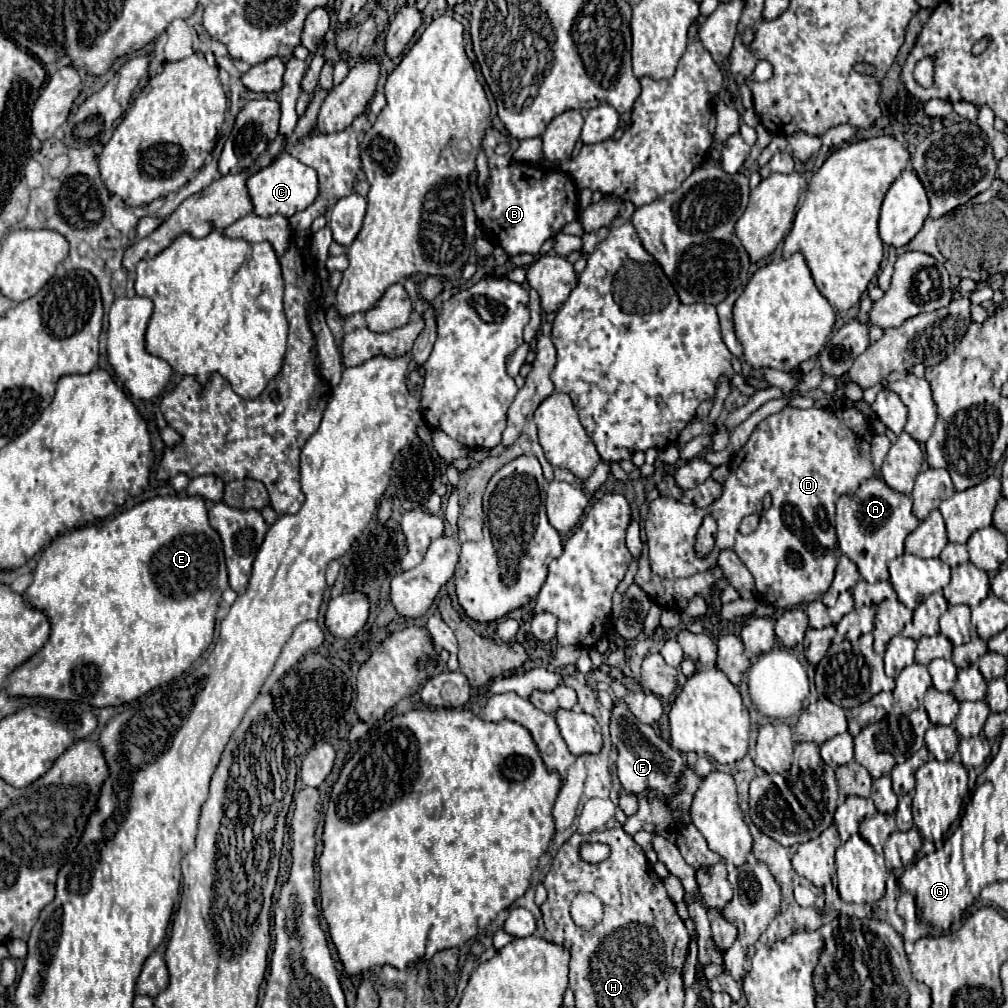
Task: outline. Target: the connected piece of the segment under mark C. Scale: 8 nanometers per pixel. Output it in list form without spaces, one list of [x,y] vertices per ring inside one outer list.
[[[284,151],[276,157],[276,161],[270,167],[254,173],[248,179],[248,191],[254,203],[256,215],[260,217],[284,215],[286,219],[290,219],[296,211],[304,211],[304,207],[310,207],[314,203],[316,195],[320,193],[320,187],[318,187],[316,171]]]

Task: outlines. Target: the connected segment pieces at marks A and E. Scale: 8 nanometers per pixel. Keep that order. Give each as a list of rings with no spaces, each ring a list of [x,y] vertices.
[[[866,479],[854,493],[836,501],[838,547],[848,555],[868,583],[888,581],[888,563],[904,553],[904,539],[920,525],[912,515],[912,497],[888,487],[882,479]]]
[[[168,495],[168,497],[154,497],[148,499],[128,511],[122,511],[114,515],[112,519],[98,521],[98,525],[86,525],[82,529],[64,533],[56,537],[42,553],[36,569],[34,569],[34,581],[26,591],[26,603],[30,607],[40,609],[48,621],[50,621],[50,639],[48,643],[24,665],[20,665],[10,677],[6,691],[10,697],[42,697],[42,699],[58,699],[58,701],[80,701],[88,703],[92,707],[112,707],[112,705],[124,705],[140,695],[148,693],[154,687],[160,687],[174,677],[182,675],[200,655],[206,651],[206,647],[214,639],[214,617],[218,609],[220,595],[228,589],[228,575],[226,575],[226,565],[224,565],[224,553],[222,553],[222,541],[218,533],[210,527],[208,523],[208,511],[206,511],[206,501],[202,497],[178,497],[178,495]]]

